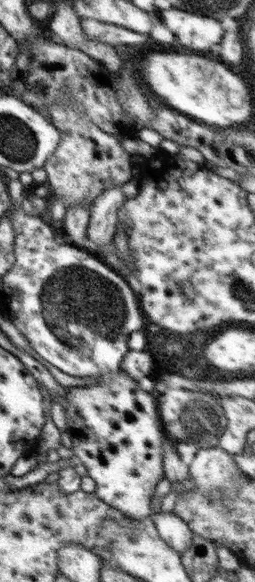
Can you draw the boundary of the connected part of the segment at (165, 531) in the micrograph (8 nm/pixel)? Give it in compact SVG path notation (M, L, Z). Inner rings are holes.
M173 512L153 513L150 516L156 525L159 536L170 544L174 551L180 555L184 554L188 544L194 538L194 533L189 525Z

